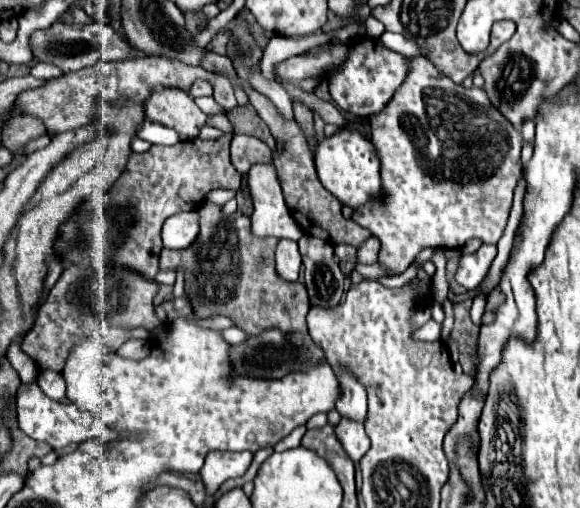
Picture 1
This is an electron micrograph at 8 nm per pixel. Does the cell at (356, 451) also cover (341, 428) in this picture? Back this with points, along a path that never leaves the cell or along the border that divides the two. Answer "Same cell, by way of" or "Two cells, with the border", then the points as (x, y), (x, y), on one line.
Same cell, by way of (350, 446)

